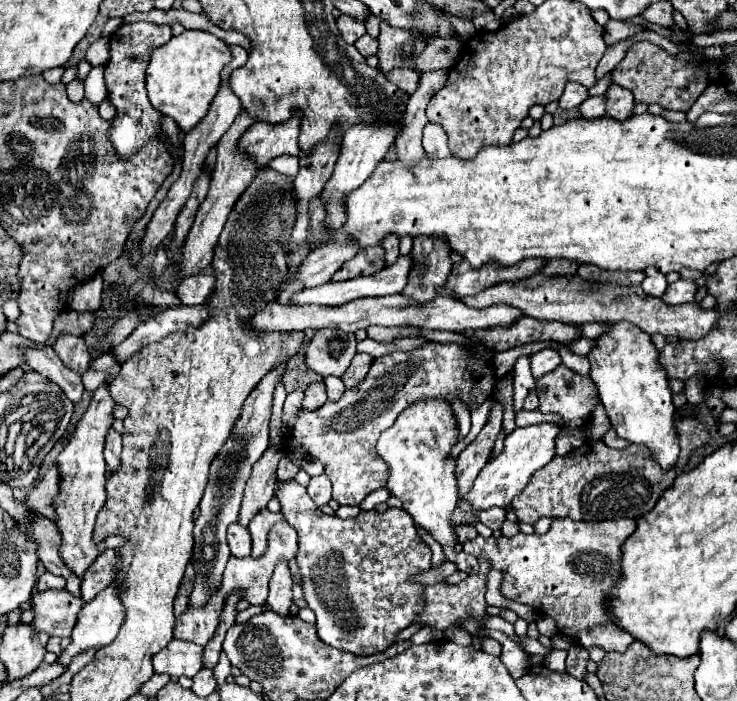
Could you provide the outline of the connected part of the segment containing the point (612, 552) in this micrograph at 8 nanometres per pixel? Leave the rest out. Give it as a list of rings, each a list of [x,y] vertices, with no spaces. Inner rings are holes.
[[[558,518],[552,522],[552,528],[544,536],[536,534],[522,534],[518,532],[512,538],[506,536],[490,536],[488,540],[480,534],[464,544],[464,552],[474,556],[486,556],[496,570],[502,570],[504,582],[502,582],[502,594],[510,600],[518,600],[522,604],[532,606],[534,610],[548,614],[556,620],[560,634],[574,640],[574,644],[590,648],[598,646],[604,652],[626,652],[626,648],[634,642],[634,638],[618,628],[618,624],[610,616],[608,600],[610,590],[622,576],[622,550],[620,546],[624,540],[636,530],[636,520],[604,520],[604,522],[574,522],[568,518]]]

